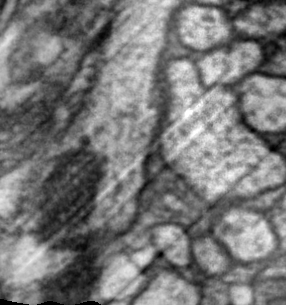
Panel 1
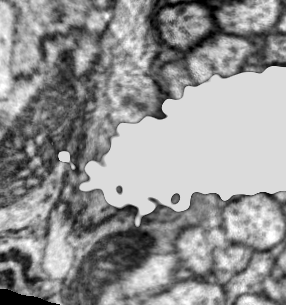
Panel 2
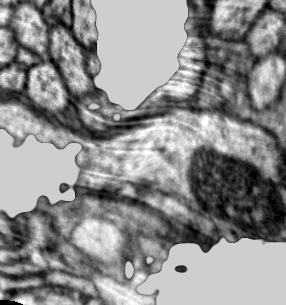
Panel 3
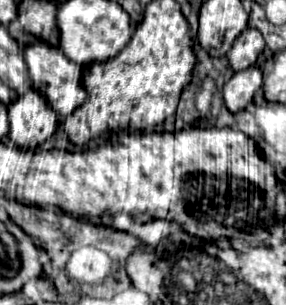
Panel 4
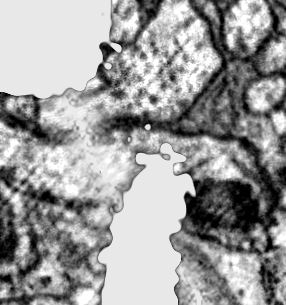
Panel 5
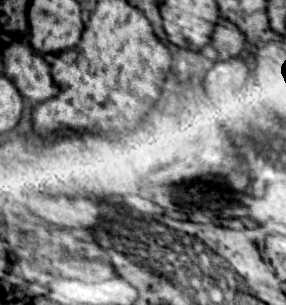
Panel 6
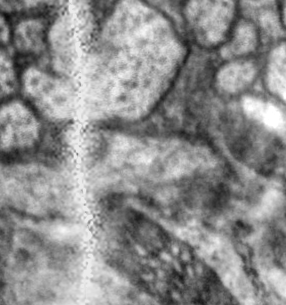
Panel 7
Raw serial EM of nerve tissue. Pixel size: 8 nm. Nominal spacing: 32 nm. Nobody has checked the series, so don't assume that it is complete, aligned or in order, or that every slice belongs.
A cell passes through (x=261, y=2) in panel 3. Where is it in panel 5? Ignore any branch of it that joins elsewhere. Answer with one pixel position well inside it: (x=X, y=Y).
(x=248, y=23)

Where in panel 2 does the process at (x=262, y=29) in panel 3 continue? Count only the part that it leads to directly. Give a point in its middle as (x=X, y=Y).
(x=234, y=259)

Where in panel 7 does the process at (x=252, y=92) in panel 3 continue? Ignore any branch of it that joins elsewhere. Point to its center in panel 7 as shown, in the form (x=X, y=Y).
(x=235, y=78)

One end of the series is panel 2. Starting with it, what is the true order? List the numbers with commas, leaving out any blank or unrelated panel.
2, 7, 6, 5, 1, 4, 3

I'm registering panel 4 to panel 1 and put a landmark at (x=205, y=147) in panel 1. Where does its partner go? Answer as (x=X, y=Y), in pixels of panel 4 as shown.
(x=150, y=79)

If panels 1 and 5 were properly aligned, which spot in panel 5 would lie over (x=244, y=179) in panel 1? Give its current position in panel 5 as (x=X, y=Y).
(x=190, y=34)

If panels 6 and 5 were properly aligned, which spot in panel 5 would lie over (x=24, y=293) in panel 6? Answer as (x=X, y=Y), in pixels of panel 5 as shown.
(x=35, y=291)

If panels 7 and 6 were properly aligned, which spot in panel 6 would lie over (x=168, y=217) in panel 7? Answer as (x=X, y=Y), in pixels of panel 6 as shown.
(x=172, y=214)

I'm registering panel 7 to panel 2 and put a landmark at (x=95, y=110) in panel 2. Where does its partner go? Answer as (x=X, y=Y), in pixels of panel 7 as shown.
(x=111, y=185)

